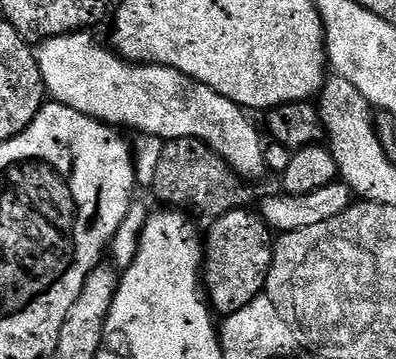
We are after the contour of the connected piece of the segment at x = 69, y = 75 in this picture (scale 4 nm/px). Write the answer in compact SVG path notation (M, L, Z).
M90 33L57 35L54 39L45 40L37 48L36 54L49 98L53 102L62 103L65 107L76 109L76 113L84 113L89 119L109 123L115 129L134 131L133 133L139 136L155 135L165 141L171 139L204 141L227 163L230 170L247 181L255 181L254 179L260 178L262 174L267 174L263 136L260 131L258 136L253 121L249 119L251 116L238 104L228 101L228 97L208 89L208 85L198 83L176 69L161 67L155 63L132 63L122 58L107 44L106 47L102 43L97 43Z

